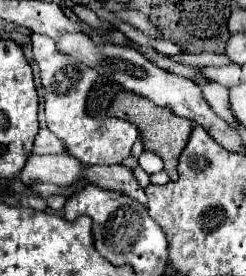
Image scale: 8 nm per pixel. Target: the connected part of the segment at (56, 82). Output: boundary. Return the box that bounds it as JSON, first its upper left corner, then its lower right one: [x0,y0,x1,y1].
[31,35,139,165]

